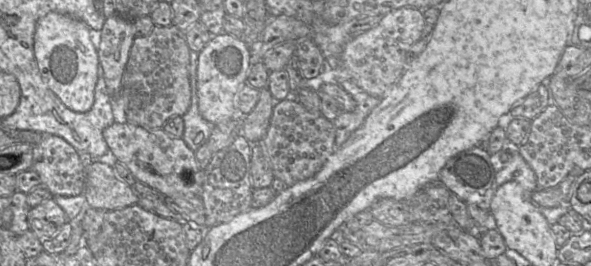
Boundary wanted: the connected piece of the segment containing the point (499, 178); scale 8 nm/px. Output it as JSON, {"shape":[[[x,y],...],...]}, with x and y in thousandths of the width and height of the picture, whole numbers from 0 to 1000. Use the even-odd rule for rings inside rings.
{"shape":[[[856,523],[853,571],[863,575],[865,598],[848,639],[839,647],[838,692],[846,699],[854,684],[871,677],[892,729],[898,729],[909,711],[907,658],[882,586],[878,549]]]}

